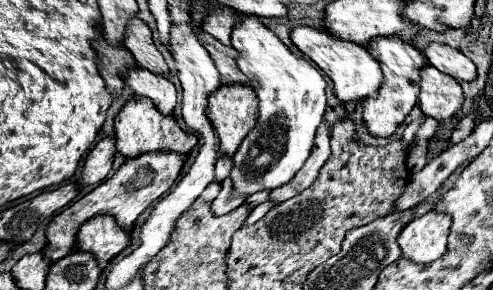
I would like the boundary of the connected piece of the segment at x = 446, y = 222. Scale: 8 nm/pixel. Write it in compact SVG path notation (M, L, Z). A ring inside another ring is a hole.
M427 212L415 218L399 234L399 246L403 256L413 262L433 262L441 258L447 250L447 236L451 228L451 218L447 214Z

